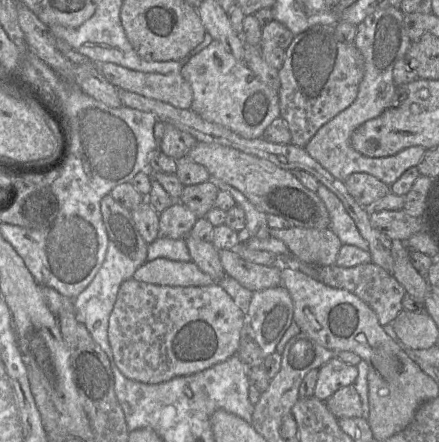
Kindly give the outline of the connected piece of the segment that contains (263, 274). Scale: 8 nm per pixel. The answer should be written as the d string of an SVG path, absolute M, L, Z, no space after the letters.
M235 249L219 250L219 256L226 274L252 292L282 285L281 268L278 266L247 261Z

